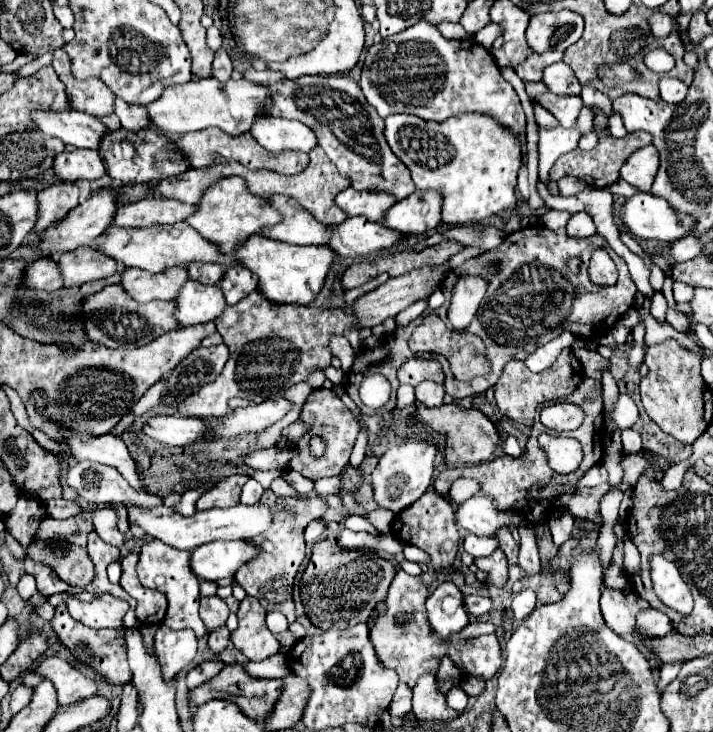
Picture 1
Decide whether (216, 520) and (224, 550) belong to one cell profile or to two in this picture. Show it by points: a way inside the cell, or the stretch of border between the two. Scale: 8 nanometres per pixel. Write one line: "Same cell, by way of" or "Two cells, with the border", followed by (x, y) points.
Two cells, with the border (191, 552), (194, 549), (200, 548), (200, 545), (212, 543), (212, 541), (238, 539), (253, 540)

